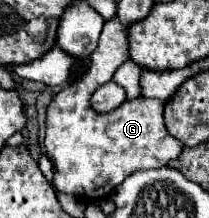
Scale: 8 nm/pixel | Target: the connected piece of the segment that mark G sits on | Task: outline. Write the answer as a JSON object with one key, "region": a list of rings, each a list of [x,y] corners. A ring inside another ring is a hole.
{"region":[[[117,19],[107,21],[99,39],[99,47],[89,56],[90,66],[83,75],[81,81],[71,83],[69,87],[61,89],[53,101],[47,107],[47,135],[45,135],[45,151],[47,157],[51,159],[55,171],[53,171],[53,187],[59,193],[69,193],[87,201],[95,201],[95,199],[103,199],[109,197],[111,191],[131,173],[135,171],[143,171],[143,169],[159,169],[163,165],[167,165],[171,159],[175,159],[181,151],[181,143],[177,139],[173,139],[163,123],[163,107],[165,103],[161,99],[147,99],[147,97],[139,97],[133,101],[123,103],[121,107],[117,107],[115,111],[107,113],[107,115],[99,115],[91,109],[89,99],[91,95],[97,91],[97,87],[101,87],[103,83],[107,83],[115,69],[129,59],[127,53],[127,35],[125,35],[125,25],[119,23]]]}

